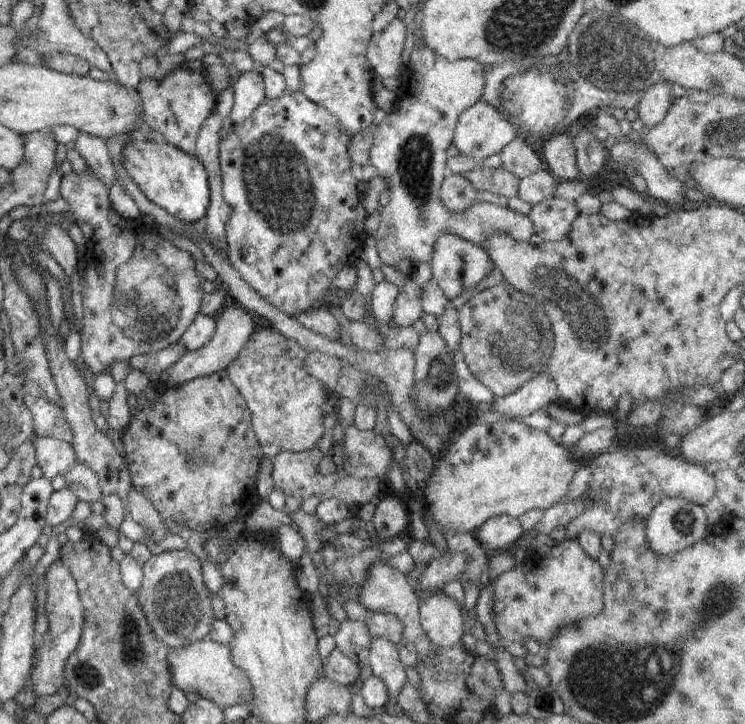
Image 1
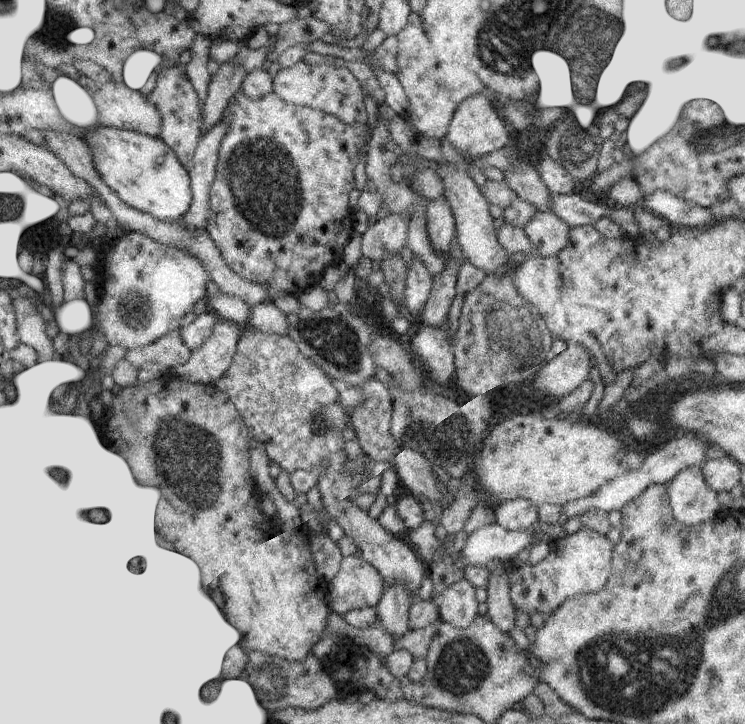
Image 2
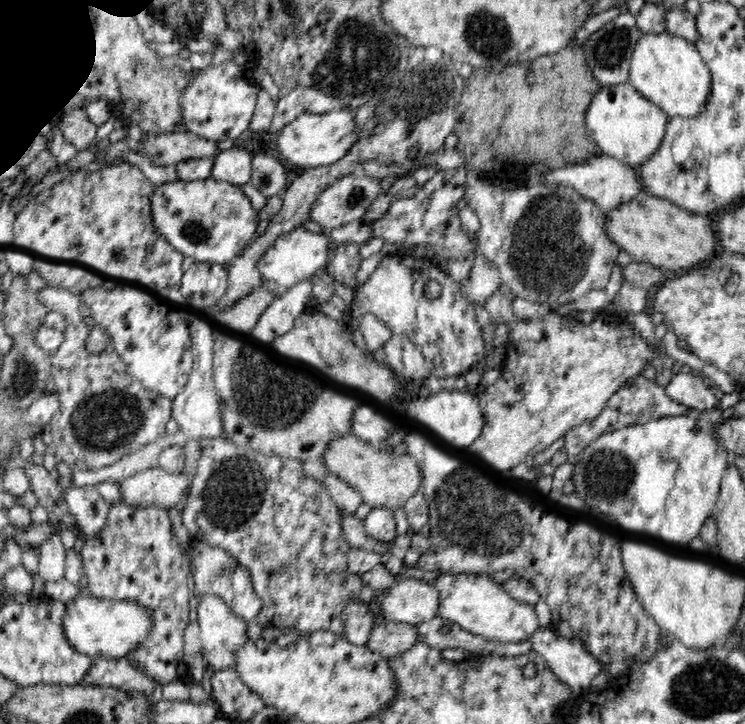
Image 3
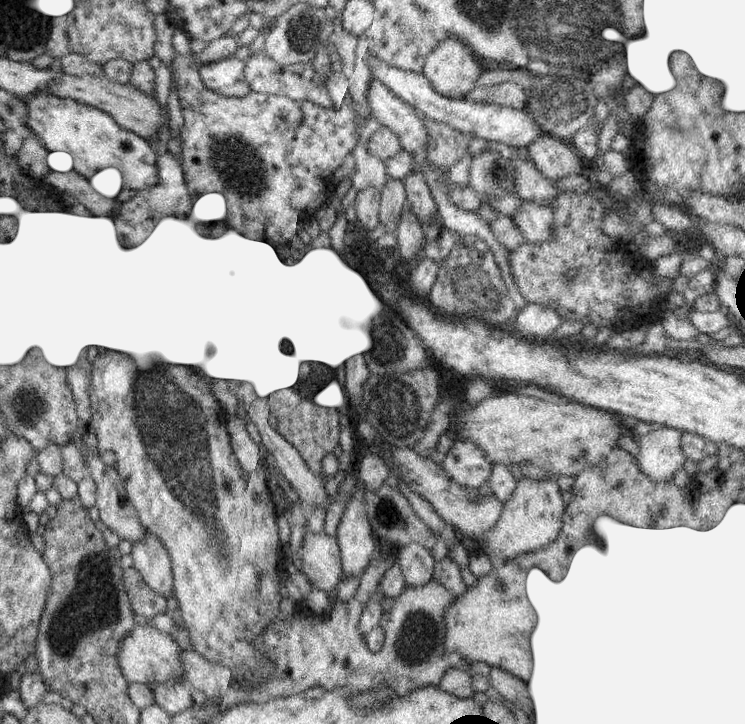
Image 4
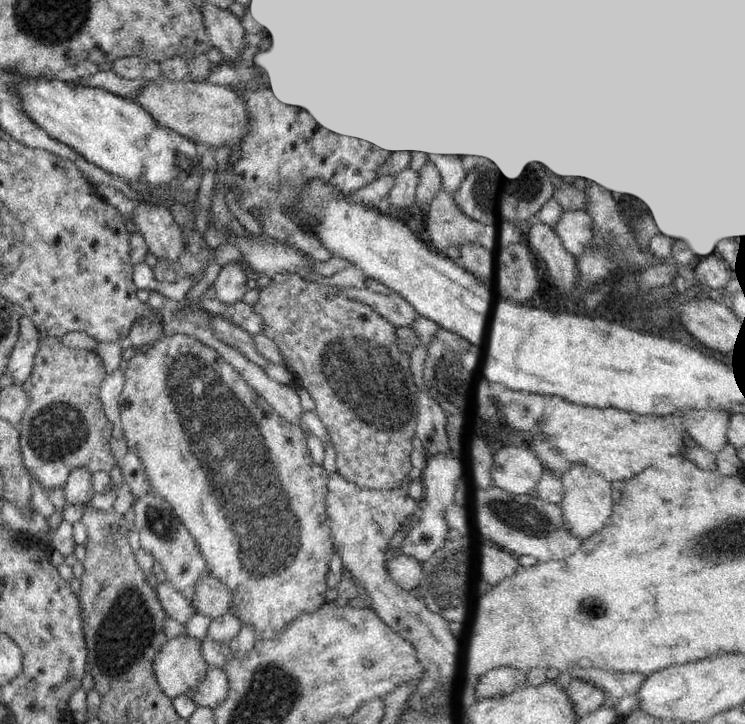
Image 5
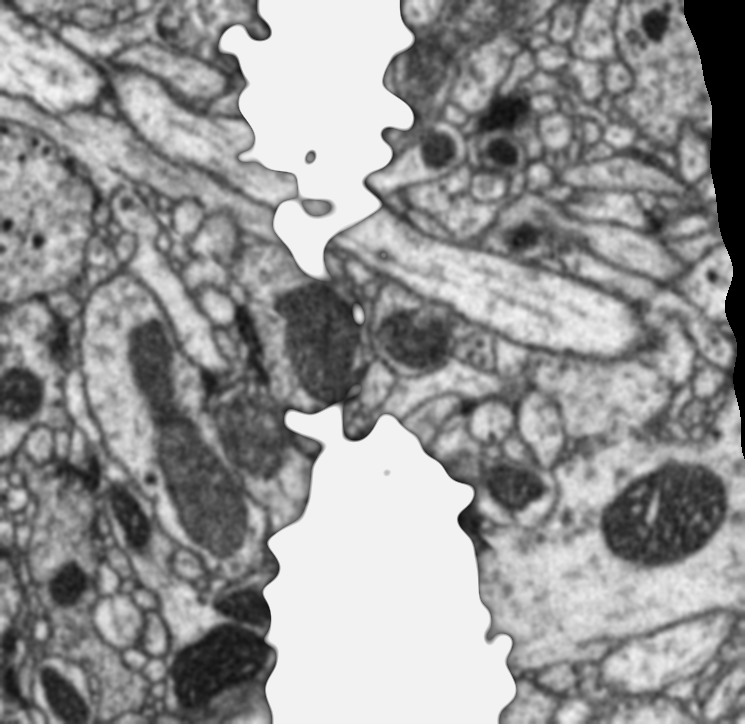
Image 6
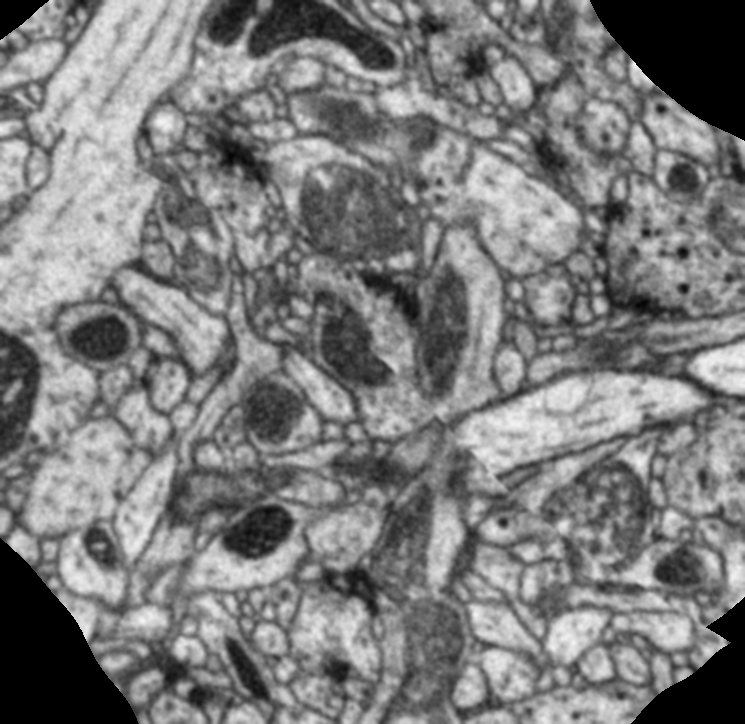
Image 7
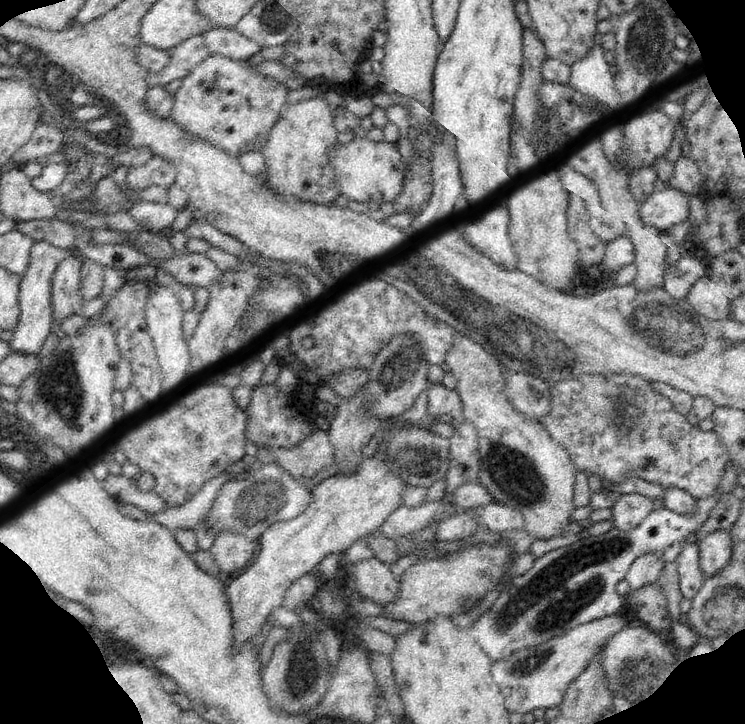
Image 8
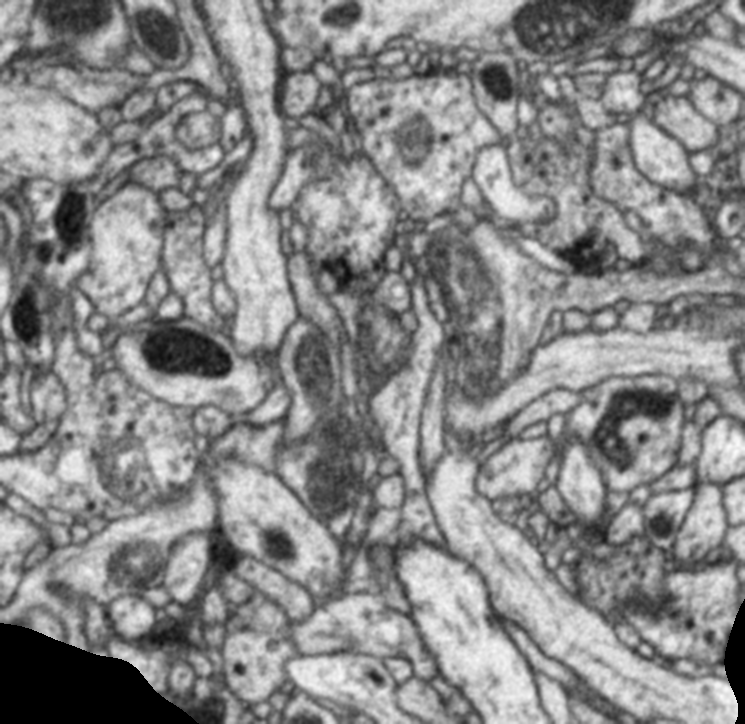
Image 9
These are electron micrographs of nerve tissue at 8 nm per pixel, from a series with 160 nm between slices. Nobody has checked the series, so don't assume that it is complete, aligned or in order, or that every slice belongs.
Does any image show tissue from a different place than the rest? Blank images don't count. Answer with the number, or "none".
3

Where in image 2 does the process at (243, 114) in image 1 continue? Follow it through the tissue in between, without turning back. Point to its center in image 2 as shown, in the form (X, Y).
(203, 172)

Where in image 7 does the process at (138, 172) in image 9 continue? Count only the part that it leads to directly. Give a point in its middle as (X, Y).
(167, 389)

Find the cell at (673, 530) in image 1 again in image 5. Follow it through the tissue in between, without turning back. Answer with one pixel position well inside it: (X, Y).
(706, 427)

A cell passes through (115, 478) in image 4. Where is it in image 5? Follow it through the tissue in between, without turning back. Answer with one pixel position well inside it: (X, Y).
(159, 529)

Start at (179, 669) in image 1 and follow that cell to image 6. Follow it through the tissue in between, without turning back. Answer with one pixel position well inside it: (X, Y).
(116, 619)

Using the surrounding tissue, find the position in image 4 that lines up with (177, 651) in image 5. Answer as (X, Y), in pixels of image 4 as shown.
(131, 636)

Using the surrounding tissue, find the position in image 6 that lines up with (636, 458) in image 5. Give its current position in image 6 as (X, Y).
(587, 415)

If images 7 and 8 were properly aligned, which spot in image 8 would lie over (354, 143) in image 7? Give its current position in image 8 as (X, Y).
(195, 344)

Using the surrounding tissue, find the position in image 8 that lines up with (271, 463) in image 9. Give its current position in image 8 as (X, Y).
(507, 303)

